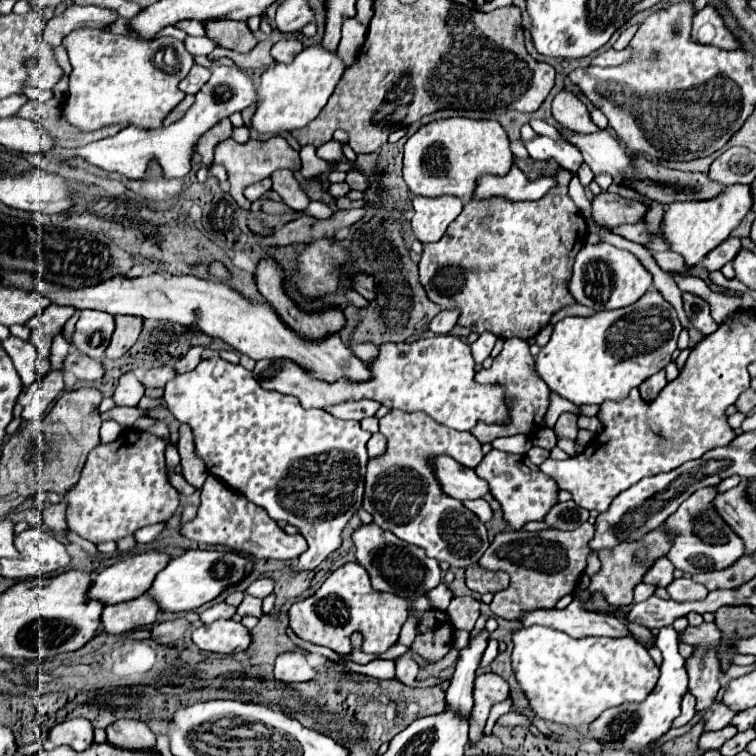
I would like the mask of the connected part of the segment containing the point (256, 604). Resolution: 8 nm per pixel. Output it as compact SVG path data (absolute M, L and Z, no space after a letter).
M245 596L245 600L239 604L237 608L237 614L243 618L243 616L255 616L255 618L261 618L261 600L257 598L249 598Z

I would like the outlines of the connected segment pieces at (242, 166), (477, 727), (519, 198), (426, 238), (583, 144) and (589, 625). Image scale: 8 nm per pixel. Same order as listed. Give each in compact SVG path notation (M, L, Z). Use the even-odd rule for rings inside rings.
M275 136L267 142L257 142L257 140L249 140L247 144L237 144L235 140L229 142L221 142L221 146L217 146L215 150L215 164L223 164L227 168L229 174L229 184L231 184L231 196L235 198L235 202L243 208L249 210L251 202L243 196L243 188L253 184L253 182L261 182L263 178L271 176L275 170L281 168L289 168L289 170L299 170L301 168L301 160L299 160L299 152L295 152L283 138Z
M493 672L481 674L475 678L473 698L475 698L475 706L473 706L473 714L471 714L469 738L471 738L471 742L477 742L477 738L481 738L481 734L483 734L483 726L487 722L489 710L495 704L509 698L509 684Z
M513 166L507 176L481 176L477 178L477 186L473 192L475 200L487 198L505 198L509 202L523 202L523 200L539 200L555 186L555 178L537 178L529 182L525 174Z
M413 196L413 216L409 220L415 238L421 244L437 242L447 226L457 218L463 208L461 198L457 196L439 196L439 198L425 198Z
M561 130L559 132L563 140L573 144L581 154L585 164L599 174L599 172L609 172L615 180L615 184L623 184L619 178L619 172L629 172L631 174L631 158L627 156L625 146L611 136L607 130L597 130L593 134L579 134L579 132L569 132Z
M583 590L581 598L575 598L565 610L537 610L533 614L525 614L523 626L549 626L559 632L569 634L571 638L587 638L587 636L609 636L623 638L631 636L625 622L617 616L587 612L581 608L581 602L587 598L587 590Z

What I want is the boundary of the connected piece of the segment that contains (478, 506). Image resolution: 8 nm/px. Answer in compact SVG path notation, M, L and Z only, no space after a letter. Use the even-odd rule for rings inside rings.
M469 500L469 502L463 502L463 506L467 508L467 510L471 510L481 522L487 522L491 516L493 516L493 510L491 510L491 506L485 502L485 500Z

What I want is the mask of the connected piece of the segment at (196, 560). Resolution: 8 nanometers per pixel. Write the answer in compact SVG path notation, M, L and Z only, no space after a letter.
M187 550L183 556L173 558L165 570L161 570L149 588L147 594L153 594L161 606L163 612L187 612L187 610L197 610L199 606L215 600L223 590L229 586L239 584L245 576L253 572L253 560L241 556L239 552L229 552L229 550Z

